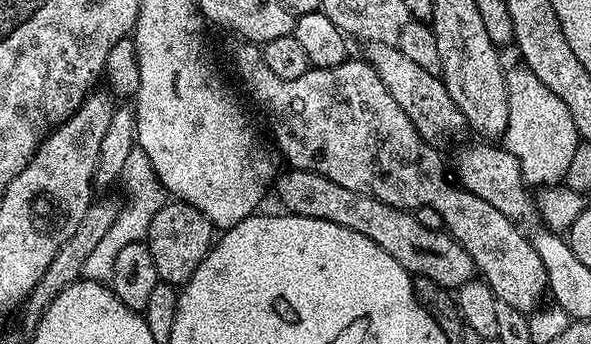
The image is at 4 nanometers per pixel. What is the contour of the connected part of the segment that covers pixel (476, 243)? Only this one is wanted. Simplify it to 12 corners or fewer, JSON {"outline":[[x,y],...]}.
{"outline":[[232,51],[289,168],[409,213],[432,206],[497,299],[545,302],[546,265],[448,184],[367,58],[286,81]]}

